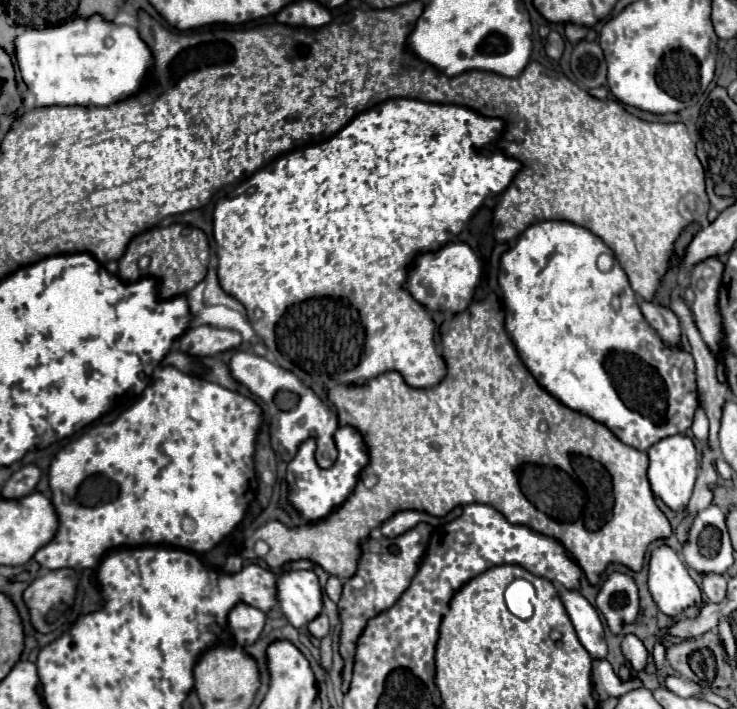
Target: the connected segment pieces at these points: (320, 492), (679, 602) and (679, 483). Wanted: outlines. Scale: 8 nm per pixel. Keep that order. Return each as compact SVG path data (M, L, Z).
M350 426L338 428L336 434L334 434L334 440L336 440L336 448L338 448L338 460L332 468L328 468L328 470L318 468L318 464L314 460L316 442L312 438L300 444L298 454L288 464L286 480L288 480L288 488L290 488L290 502L294 504L296 510L300 510L300 514L306 520L326 518L336 506L340 506L350 496L350 492L354 490L356 480L358 480L358 472L368 462L368 452L366 452L366 446L364 446L362 436L358 434L358 430L354 430Z
M668 544L652 550L648 586L654 602L666 616L678 616L684 608L702 604L698 584L690 578L684 562Z
M684 434L666 436L648 450L650 466L648 466L648 480L652 486L652 492L664 500L666 506L672 510L684 510L688 506L696 476L698 476L698 452L694 446L694 440Z

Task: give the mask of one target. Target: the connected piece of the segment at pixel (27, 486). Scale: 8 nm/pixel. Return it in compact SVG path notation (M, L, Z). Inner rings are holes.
M28 464L28 466L20 468L6 482L6 486L2 490L2 496L4 498L22 498L22 496L28 496L30 492L34 492L40 476L42 476L42 470L38 466L34 466L34 464Z

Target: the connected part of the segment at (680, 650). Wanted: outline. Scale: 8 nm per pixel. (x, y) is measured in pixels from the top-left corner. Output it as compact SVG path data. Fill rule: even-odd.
M684 640L684 642L680 642L680 644L672 644L672 646L668 646L668 650L666 650L666 660L668 660L668 664L670 664L676 672L684 674L686 678L694 678L694 672L692 672L690 666L688 666L688 654L694 652L694 650L698 650L698 648L702 648L704 644L706 644L706 642L702 642L702 640Z

